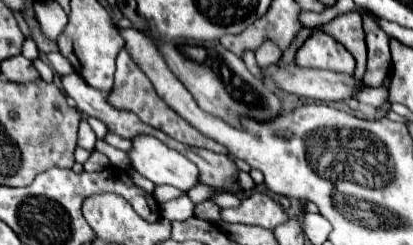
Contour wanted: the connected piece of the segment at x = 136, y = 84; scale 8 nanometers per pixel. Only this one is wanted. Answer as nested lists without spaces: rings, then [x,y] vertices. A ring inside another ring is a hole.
[[[121,49],[121,53],[117,55],[117,73],[115,73],[115,87],[113,87],[113,93],[109,97],[109,103],[115,105],[117,109],[129,109],[133,113],[137,113],[141,117],[141,121],[145,121],[147,125],[155,127],[155,129],[161,129],[163,133],[171,135],[173,139],[181,141],[181,143],[187,143],[187,145],[195,145],[195,147],[205,147],[205,149],[211,149],[211,151],[217,151],[217,153],[227,153],[227,149],[219,143],[215,143],[213,139],[207,139],[203,133],[199,133],[195,127],[187,125],[185,119],[181,119],[163,99],[159,99],[159,95],[155,95],[155,89],[151,87],[151,81],[147,79],[147,75],[143,75],[139,71],[139,65],[133,63],[131,55],[127,49]]]

